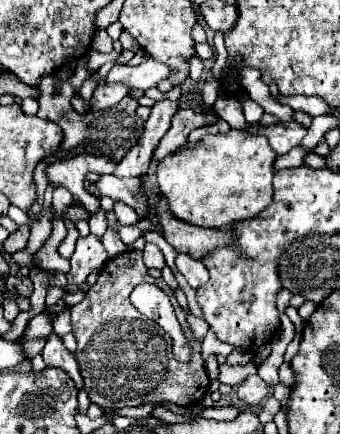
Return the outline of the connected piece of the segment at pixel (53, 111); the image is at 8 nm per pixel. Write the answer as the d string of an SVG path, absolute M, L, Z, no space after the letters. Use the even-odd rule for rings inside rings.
M87 56L78 59L77 68L72 80L57 81L54 76L51 74L46 76L46 78L42 78L42 82L38 86L38 90L42 92L40 98L38 98L38 104L40 104L38 116L46 118L46 120L52 120L58 126L62 126L64 142L62 142L60 150L74 148L74 146L84 146L88 154L106 156L106 158L110 158L114 162L120 162L126 156L126 152L130 150L130 146L134 146L134 142L140 138L140 134L144 130L144 122L136 114L138 100L132 98L132 96L126 96L116 106L112 106L108 110L98 110L98 112L90 110L86 116L82 116L82 114L78 114L72 108L70 98L75 95L76 89L79 89L89 76L87 72ZM54 91L58 91L56 96L54 96Z

